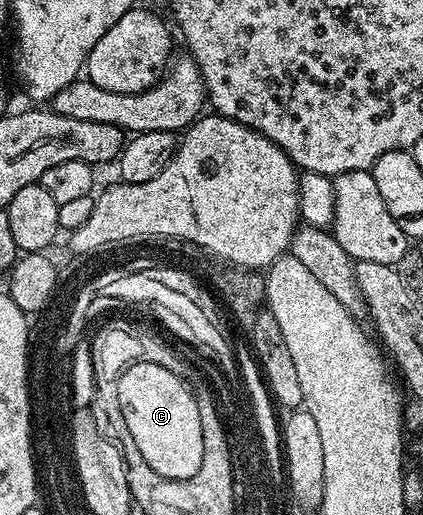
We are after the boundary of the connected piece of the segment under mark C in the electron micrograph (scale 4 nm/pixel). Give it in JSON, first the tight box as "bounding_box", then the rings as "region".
{"bounding_box":[119,362,203,480],"region":[[[151,362],[130,364],[119,378],[119,407],[123,410],[123,419],[127,421],[127,430],[131,430],[131,438],[135,438],[135,446],[139,446],[139,454],[147,458],[147,466],[151,466],[151,470],[163,474],[163,478],[176,480],[191,478],[195,470],[199,470],[203,462],[203,426],[199,426],[199,406],[193,391],[171,374],[171,370]]]}

